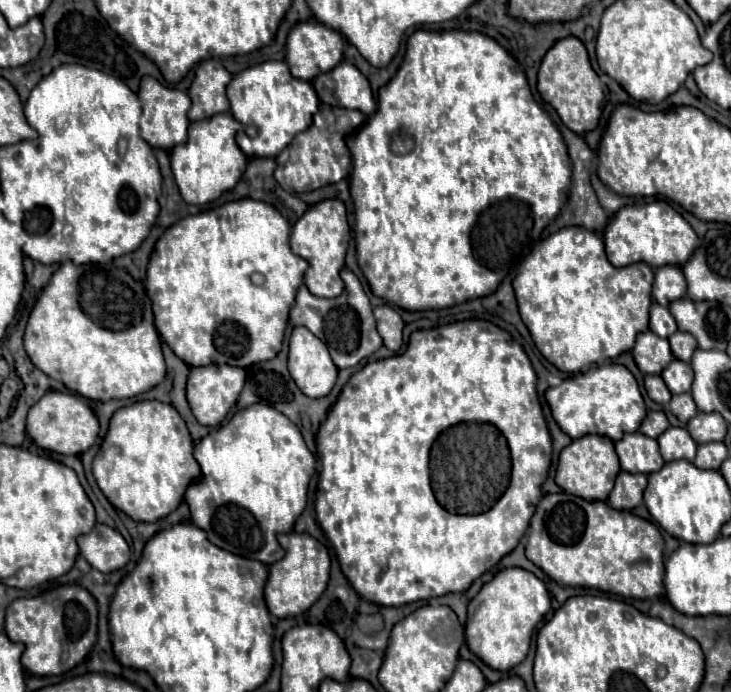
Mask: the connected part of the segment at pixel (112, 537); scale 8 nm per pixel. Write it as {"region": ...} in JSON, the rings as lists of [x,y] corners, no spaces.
{"region":[[[96,523],[90,533],[78,537],[80,555],[100,573],[110,573],[130,561],[130,547],[120,531]]]}

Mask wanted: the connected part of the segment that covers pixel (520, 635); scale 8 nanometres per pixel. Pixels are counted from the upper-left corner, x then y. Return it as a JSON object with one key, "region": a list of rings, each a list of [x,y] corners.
{"region":[[[506,567],[488,581],[468,605],[466,643],[486,665],[498,671],[508,671],[518,665],[530,649],[534,627],[550,609],[550,595],[546,585],[530,571],[520,567]]]}

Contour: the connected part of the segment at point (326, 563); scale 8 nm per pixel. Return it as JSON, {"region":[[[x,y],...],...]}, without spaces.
{"region":[[[294,531],[282,533],[278,541],[286,549],[286,555],[268,567],[264,599],[268,611],[282,619],[304,613],[324,593],[330,577],[330,555],[326,545],[322,545],[318,539],[310,537],[308,533],[294,533]]]}

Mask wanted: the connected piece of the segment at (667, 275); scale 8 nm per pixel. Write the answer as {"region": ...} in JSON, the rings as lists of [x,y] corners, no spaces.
{"region":[[[664,265],[656,269],[652,285],[652,297],[656,299],[656,303],[662,303],[666,307],[672,301],[684,297],[684,293],[686,293],[686,279],[678,265]]]}

